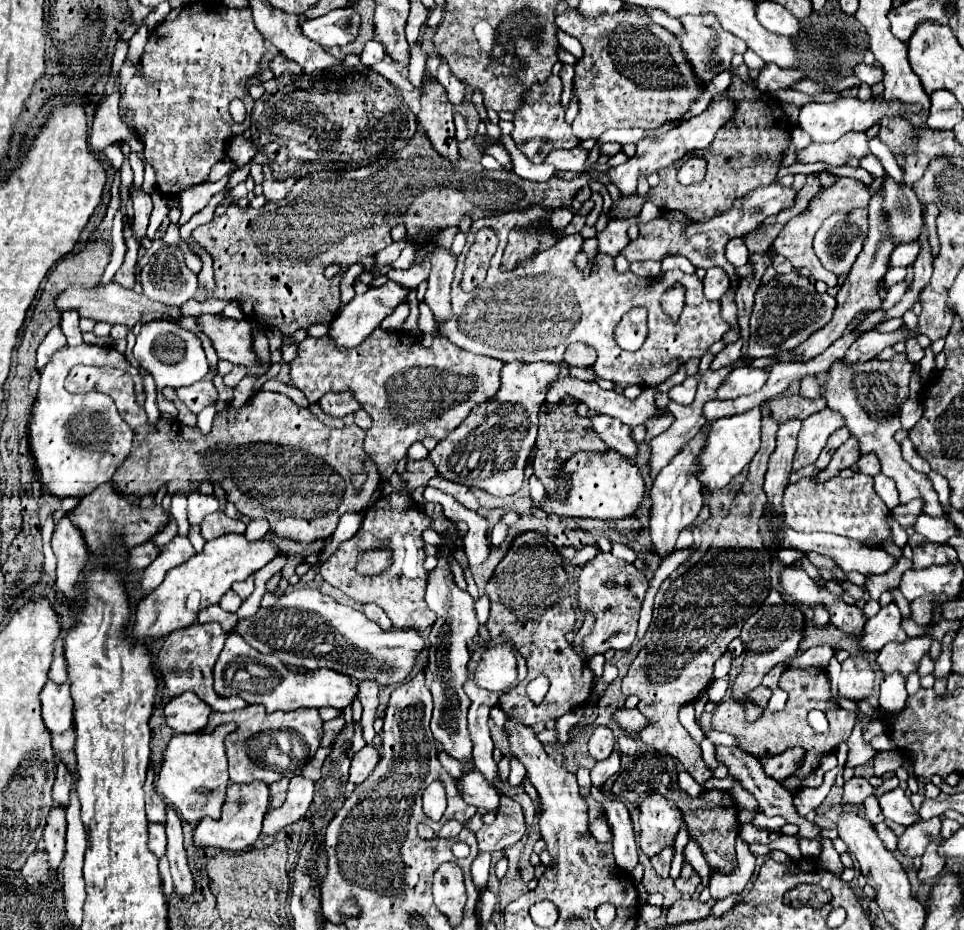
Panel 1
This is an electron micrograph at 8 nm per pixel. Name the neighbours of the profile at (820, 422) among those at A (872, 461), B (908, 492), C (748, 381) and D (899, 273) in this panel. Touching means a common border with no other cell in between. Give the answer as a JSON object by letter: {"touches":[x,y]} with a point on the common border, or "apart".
{"A":"apart","B":{"touches":[839,412]},"C":"apart","D":"apart"}

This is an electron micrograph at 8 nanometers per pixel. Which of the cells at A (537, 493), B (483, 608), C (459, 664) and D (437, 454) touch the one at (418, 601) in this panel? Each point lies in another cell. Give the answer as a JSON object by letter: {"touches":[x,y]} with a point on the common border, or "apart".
{"A":"apart","B":"apart","C":{"touches":[427,603]},"D":{"touches":[434,465]}}

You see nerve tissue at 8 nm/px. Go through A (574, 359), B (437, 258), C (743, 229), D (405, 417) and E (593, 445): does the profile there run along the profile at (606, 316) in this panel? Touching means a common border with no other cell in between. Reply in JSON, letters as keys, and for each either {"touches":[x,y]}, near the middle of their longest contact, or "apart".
{"A":{"touches":[585,344]},"B":{"touches":[450,294]},"C":{"touches":[722,315]},"D":{"touches":[469,350]},"E":"apart"}

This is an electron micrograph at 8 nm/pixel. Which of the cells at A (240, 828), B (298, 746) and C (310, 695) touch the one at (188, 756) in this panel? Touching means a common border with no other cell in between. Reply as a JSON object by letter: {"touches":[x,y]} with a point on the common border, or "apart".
{"A":{"touches":[220,810]},"B":{"touches":[224,745]},"C":"apart"}

